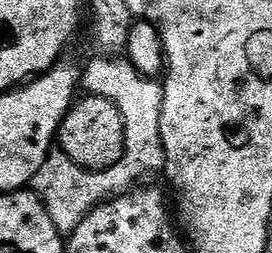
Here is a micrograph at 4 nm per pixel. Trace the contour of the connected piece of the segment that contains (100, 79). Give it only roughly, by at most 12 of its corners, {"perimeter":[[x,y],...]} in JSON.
{"perimeter":[[121,56],[80,69],[87,94],[114,102],[126,154],[87,171],[51,155],[32,182],[69,235],[103,201],[161,174],[163,82]]}

